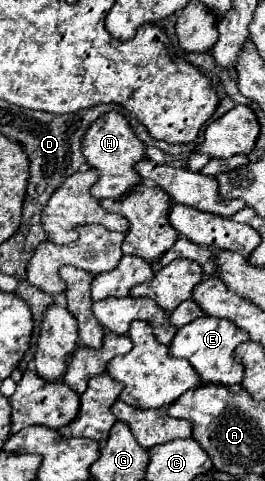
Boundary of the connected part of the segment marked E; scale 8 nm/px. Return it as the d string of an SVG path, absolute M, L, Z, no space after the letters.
M202 316L198 320L192 320L190 324L184 324L178 328L176 336L168 344L168 352L174 358L186 358L198 372L200 380L204 384L222 384L222 386L232 386L240 384L244 376L244 368L240 362L234 360L234 348L248 340L248 334L240 330L234 322L226 318L214 318L214 316Z

